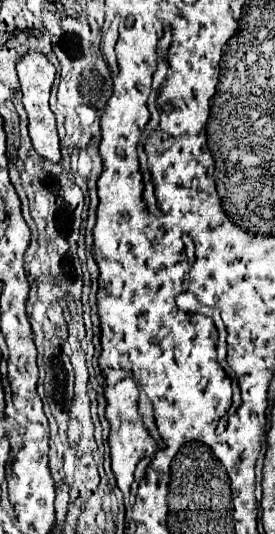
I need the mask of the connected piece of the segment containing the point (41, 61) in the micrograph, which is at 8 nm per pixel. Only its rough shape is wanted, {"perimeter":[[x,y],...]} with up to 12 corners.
{"perimeter":[[30,50],[16,64],[34,150],[60,164],[48,108],[56,68]]}

